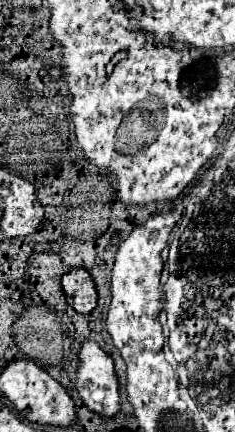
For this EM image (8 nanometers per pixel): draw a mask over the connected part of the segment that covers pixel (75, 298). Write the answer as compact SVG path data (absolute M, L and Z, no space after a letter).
M73 269L61 279L67 303L83 315L89 315L97 307L97 289L91 275L83 269Z

